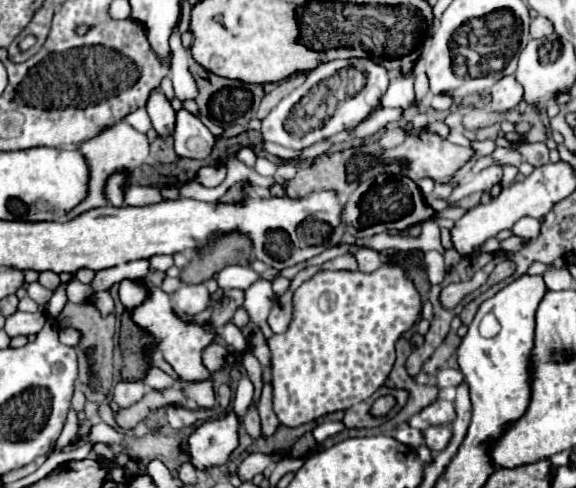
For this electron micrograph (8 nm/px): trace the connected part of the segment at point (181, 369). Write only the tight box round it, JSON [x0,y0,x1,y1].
[130,284,220,382]

